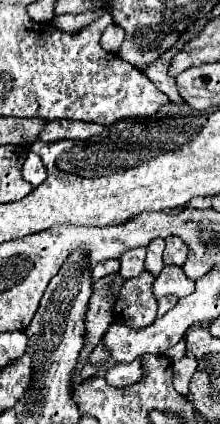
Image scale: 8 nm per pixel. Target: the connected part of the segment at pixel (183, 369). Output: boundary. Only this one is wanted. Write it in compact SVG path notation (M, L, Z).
M185 355L183 359L173 363L173 385L181 395L189 393L189 381L195 369L197 369L197 359L191 355Z

